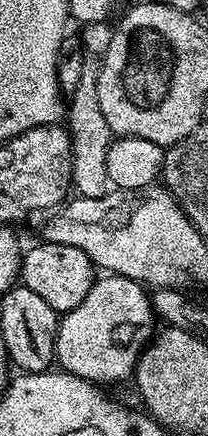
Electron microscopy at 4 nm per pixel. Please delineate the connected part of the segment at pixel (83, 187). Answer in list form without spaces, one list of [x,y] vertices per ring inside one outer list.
[[[84,58],[81,69],[81,81],[77,84],[75,94],[69,103],[69,134],[71,136],[71,185],[76,196],[97,198],[109,190],[105,157],[109,157],[109,149],[113,136],[105,116],[101,114],[101,105],[97,105],[97,81],[99,80],[98,58]]]

